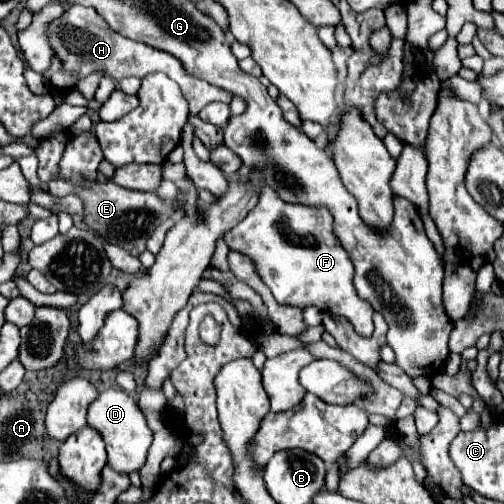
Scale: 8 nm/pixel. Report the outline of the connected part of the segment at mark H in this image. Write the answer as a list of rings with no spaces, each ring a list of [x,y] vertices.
[[[72,5],[58,19],[50,21],[48,43],[50,43],[50,49],[54,51],[54,55],[62,61],[62,69],[66,73],[74,75],[76,79],[88,77],[90,73],[102,73],[104,77],[110,77],[114,83],[120,83],[124,77],[140,77],[142,79],[148,73],[156,73],[156,71],[166,73],[170,79],[174,79],[180,85],[180,89],[190,105],[190,115],[198,115],[198,111],[210,101],[230,103],[230,99],[232,99],[232,95],[228,91],[222,91],[220,87],[214,87],[206,81],[186,75],[186,71],[178,63],[178,59],[174,59],[172,55],[166,55],[164,51],[158,51],[154,47],[148,47],[144,43],[138,43],[138,41],[118,35],[90,7]]]

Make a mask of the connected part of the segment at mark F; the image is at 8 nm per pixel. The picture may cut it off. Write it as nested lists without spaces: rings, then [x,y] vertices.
[[[260,187],[256,207],[234,229],[224,233],[224,241],[232,251],[250,257],[278,303],[300,309],[316,305],[324,313],[348,319],[358,335],[370,337],[374,333],[374,309],[358,297],[352,285],[354,267],[332,227],[326,225],[326,215],[330,213],[322,207],[282,203],[270,187]]]

